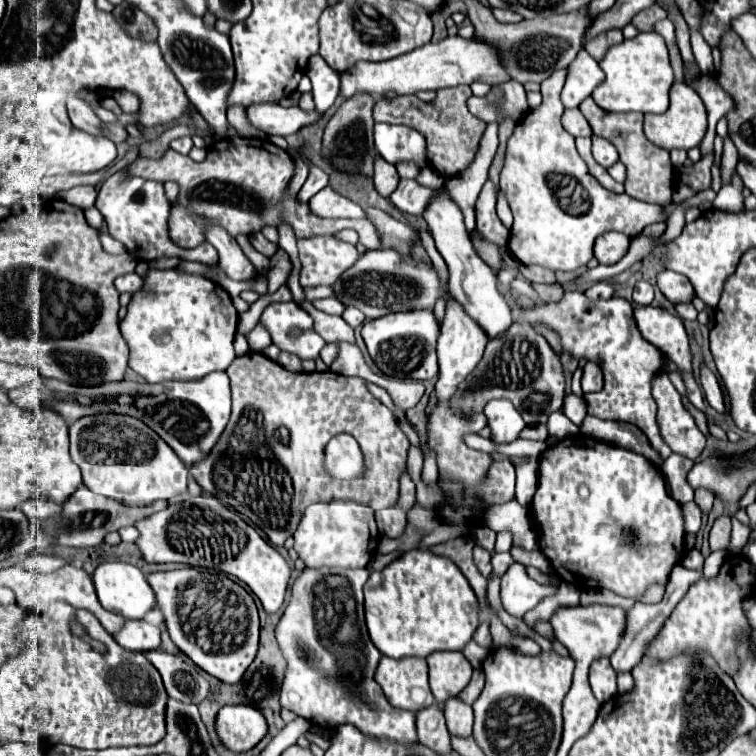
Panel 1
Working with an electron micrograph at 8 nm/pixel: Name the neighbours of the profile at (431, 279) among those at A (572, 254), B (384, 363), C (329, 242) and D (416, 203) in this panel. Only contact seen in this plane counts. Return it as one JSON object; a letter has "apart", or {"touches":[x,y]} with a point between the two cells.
{"A":"apart","B":{"touches":[400,311]},"C":{"touches":[346,269]},"D":"apart"}

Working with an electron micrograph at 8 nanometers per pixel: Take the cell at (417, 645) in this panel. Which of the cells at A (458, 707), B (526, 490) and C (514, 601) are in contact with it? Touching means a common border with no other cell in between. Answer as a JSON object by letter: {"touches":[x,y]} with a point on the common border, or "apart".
{"A":"apart","B":"apart","C":"apart"}

